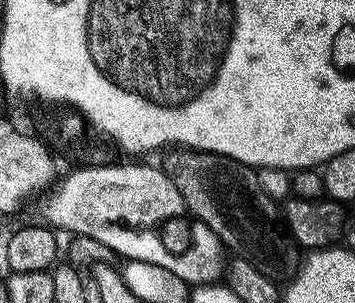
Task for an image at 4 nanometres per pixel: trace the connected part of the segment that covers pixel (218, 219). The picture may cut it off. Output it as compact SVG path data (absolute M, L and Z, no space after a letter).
M188 148L167 151L165 156L166 177L176 190L180 190L187 213L194 216L197 223L207 224L227 249L234 248L235 257L250 261L255 268L274 274L277 268L285 266L282 255L288 240L280 227L280 208L275 200L264 194L255 169L226 156L191 152Z

